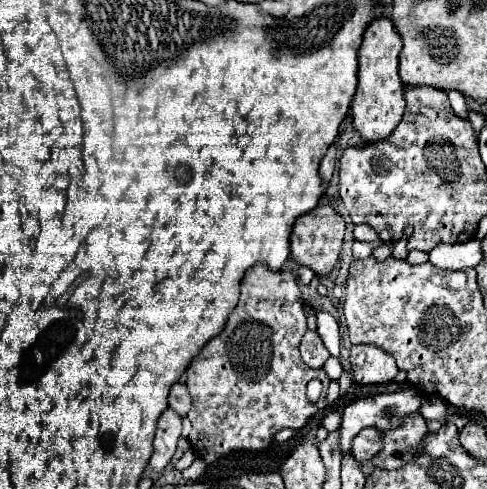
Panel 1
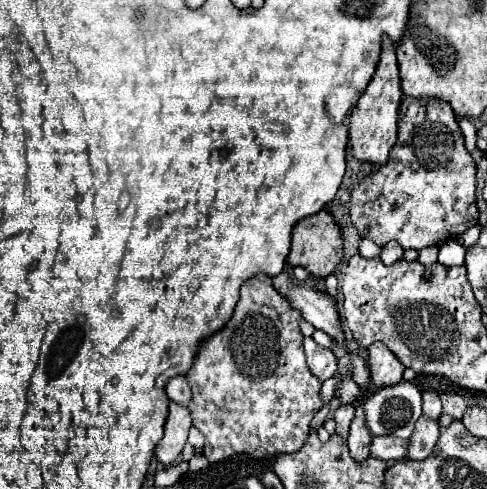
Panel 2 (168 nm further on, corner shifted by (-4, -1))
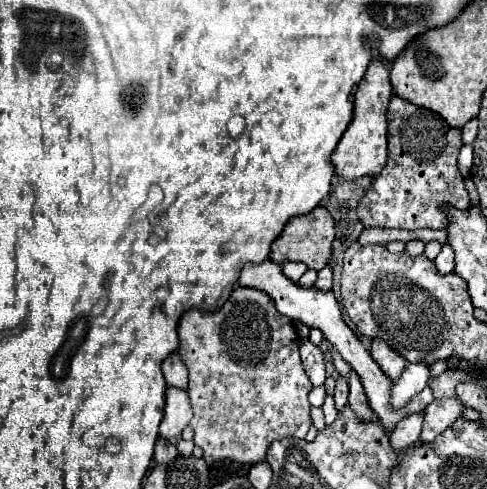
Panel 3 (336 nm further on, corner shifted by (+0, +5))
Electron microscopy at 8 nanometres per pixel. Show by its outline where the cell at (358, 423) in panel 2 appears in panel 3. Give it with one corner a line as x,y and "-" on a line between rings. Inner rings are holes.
356,372
350,374
348,384
350,384
350,406
352,406
352,412
354,412
362,422
372,422
374,412
372,412
372,408
368,406
368,400
366,400
364,388
362,388
360,378
358,378

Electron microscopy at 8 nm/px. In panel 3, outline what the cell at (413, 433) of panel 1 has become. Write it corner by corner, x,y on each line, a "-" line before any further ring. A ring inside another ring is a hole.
442,398
428,404
424,410
424,426
420,440
424,444
430,444
438,434
442,434
448,426
452,426
456,418
460,418
462,408
464,406
458,398

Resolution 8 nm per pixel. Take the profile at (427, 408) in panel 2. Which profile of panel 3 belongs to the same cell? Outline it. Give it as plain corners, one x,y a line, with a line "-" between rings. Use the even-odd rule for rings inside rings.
264,260
262,264
256,264
256,266
244,266
242,274
240,274
240,280
238,280
240,286
250,286
250,288
258,288
258,290
264,290
266,294
272,296
276,308
280,314
288,316
290,320
302,320
308,328
318,328
322,330
324,338
340,352
340,356
352,366
352,370
360,376
360,382
366,390
366,396
368,396
368,402
372,406
372,410
378,414
378,418
382,420
382,424
386,426
386,430
392,430
400,418
404,418
404,414
414,414
418,412
418,408
426,408
430,402
434,402
434,394
432,390
426,386
420,394
416,394
412,398
412,402
408,404
406,410
402,412
394,412
388,408
388,392
390,392
390,386
392,386
392,380
388,376
384,376
384,372
380,370
380,366
372,360
370,352
364,350
362,342
356,338
356,334
346,326
346,322
342,320
342,314
340,314
340,308
338,308
338,302
336,302
336,296
332,292
324,292
324,290
316,290
314,286
312,288
304,288
300,286
298,282
292,282
284,276
280,264
272,262
272,260

